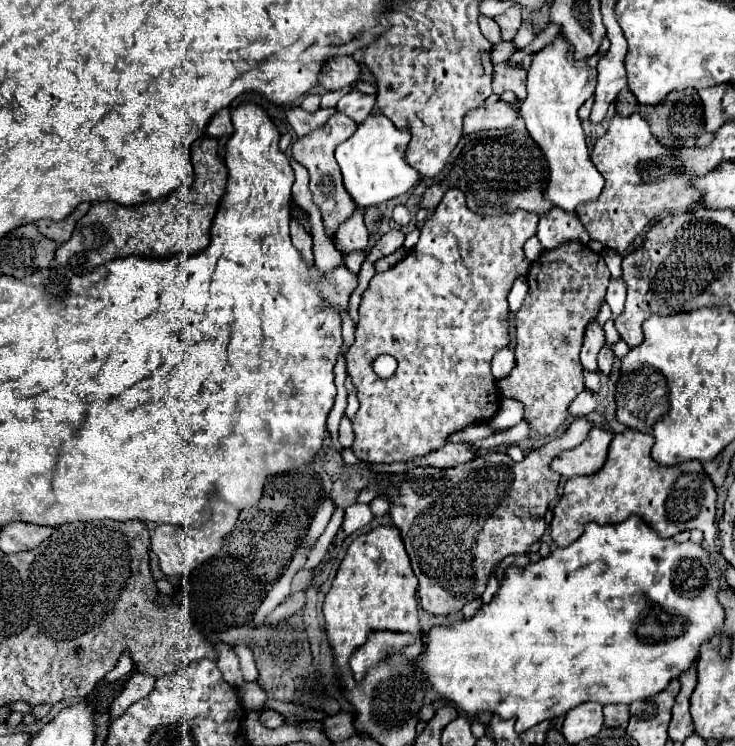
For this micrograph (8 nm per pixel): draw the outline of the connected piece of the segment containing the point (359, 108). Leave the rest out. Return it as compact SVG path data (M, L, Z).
M352 90L338 102L338 112L350 116L354 122L362 122L374 108L376 104L376 94L362 94L358 90Z

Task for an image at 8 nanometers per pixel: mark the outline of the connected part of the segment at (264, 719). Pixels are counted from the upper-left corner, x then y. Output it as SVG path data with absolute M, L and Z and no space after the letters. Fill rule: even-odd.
M264 710L260 716L260 724L266 728L278 728L284 724L284 716L278 714L276 710Z

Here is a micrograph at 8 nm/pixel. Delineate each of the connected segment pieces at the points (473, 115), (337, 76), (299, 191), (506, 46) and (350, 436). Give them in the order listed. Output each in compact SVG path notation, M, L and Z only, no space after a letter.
M498 100L496 104L468 112L464 120L464 134L488 130L488 128L510 128L516 122L516 118L518 118L518 110L514 108L514 104Z
M338 56L330 58L322 66L322 74L318 84L326 90L340 90L344 86L350 86L360 76L360 64L352 56Z
M292 162L292 168L294 168L294 172L296 172L296 182L294 182L294 186L292 186L292 200L294 200L302 210L306 210L306 212L312 216L312 214L316 214L318 210L316 210L312 198L310 198L308 172L306 172L306 168L304 168L302 164L298 164L298 162Z
M500 42L500 44L492 46L492 60L494 60L494 64L508 62L514 52L518 52L518 48L514 46L514 42Z
M344 414L342 420L340 420L340 430L338 430L338 440L344 448L350 448L352 446L352 440L354 440L354 432L352 432L352 422L350 418Z

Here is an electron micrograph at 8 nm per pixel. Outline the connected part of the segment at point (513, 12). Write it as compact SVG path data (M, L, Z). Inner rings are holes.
M512 4L512 8L508 8L504 14L496 16L494 20L500 24L504 40L512 40L514 34L516 34L516 30L520 28L520 22L522 22L522 16L520 16L520 4Z

